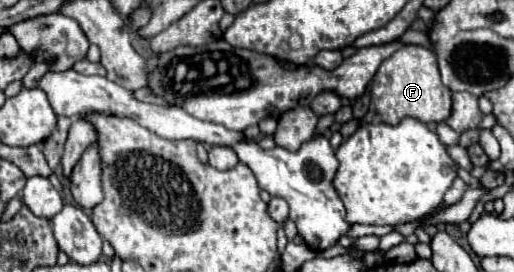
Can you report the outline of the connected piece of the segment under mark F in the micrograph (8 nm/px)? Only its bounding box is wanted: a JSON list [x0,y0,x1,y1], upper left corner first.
[369,45,451,125]

